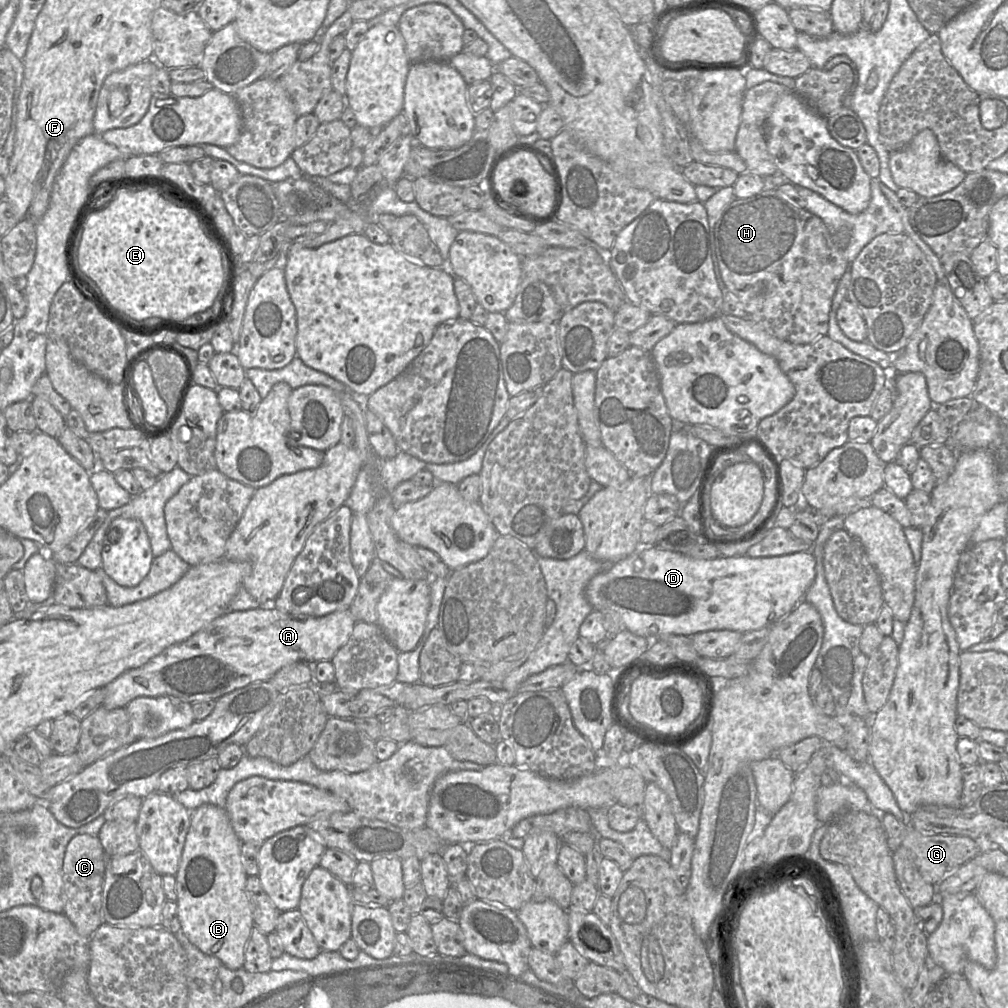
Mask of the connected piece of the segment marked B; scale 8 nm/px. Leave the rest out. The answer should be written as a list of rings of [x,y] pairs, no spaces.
[[[214,804],[202,805],[191,811],[189,831],[175,874],[177,915],[182,934],[204,954],[218,958],[230,969],[243,968],[245,947],[254,928],[252,907],[246,892],[248,875],[241,861],[242,845],[225,809]]]

